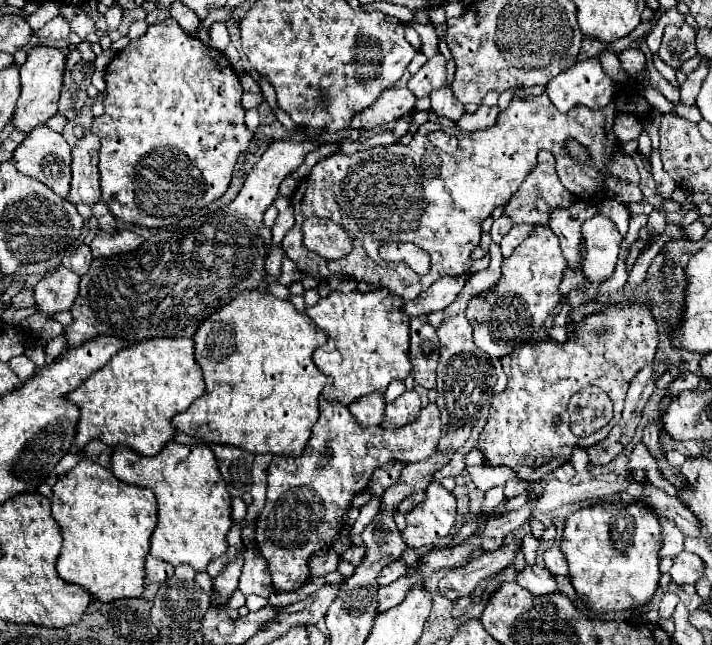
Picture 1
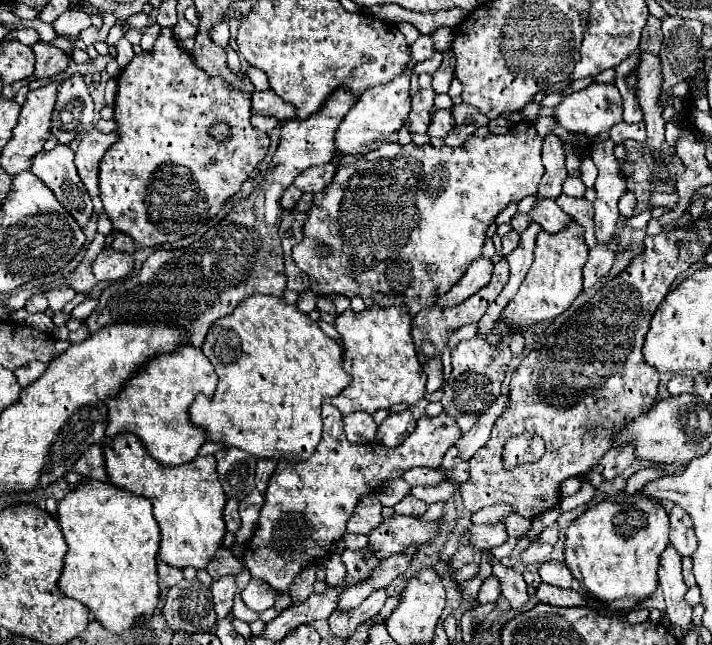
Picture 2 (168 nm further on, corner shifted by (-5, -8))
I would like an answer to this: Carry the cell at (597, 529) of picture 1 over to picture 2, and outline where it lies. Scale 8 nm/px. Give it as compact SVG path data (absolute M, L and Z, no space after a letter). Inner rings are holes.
M629 494L625 500L603 500L593 504L585 514L569 524L565 534L565 564L571 574L581 574L579 580L587 590L600 601L614 605L615 610L629 610L645 598L649 598L657 588L657 564L661 552L669 542L669 518L663 504L657 498L647 498L645 494Z

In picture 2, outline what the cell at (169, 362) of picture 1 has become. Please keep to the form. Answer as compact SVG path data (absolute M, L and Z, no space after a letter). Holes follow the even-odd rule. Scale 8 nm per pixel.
M179 346L173 354L159 354L127 382L119 398L107 400L107 440L121 432L133 432L163 466L187 464L197 456L203 442L207 442L207 432L189 420L191 400L198 394L212 398L215 388L217 374L201 348Z

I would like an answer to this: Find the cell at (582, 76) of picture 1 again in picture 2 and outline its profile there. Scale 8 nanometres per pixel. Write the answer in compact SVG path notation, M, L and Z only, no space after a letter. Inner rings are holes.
M591 84L585 90L579 90L575 94L565 96L555 108L542 107L538 112L539 116L557 118L557 122L565 130L587 136L591 140L599 140L599 138L607 140L611 126L615 126L615 124L619 124L623 120L621 114L623 114L621 94L615 88L615 84Z

